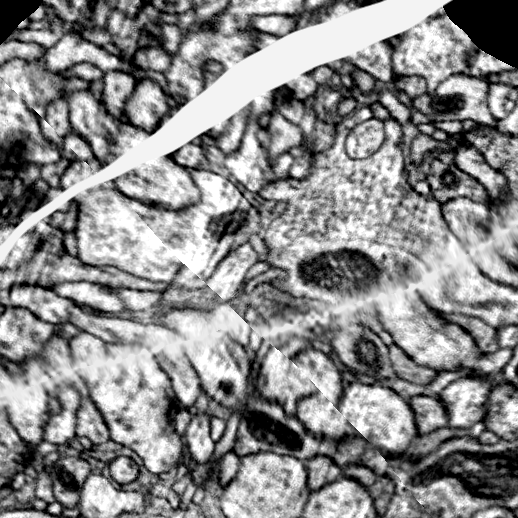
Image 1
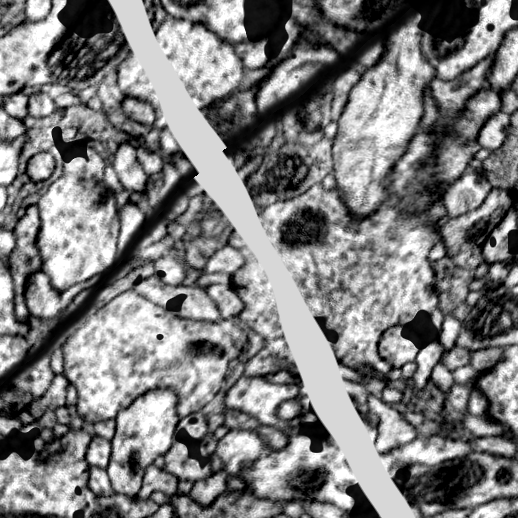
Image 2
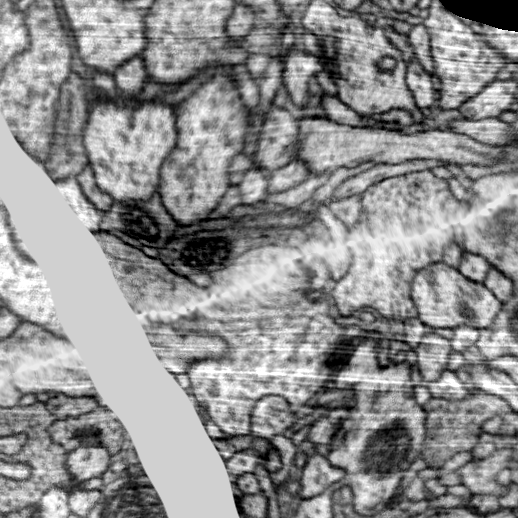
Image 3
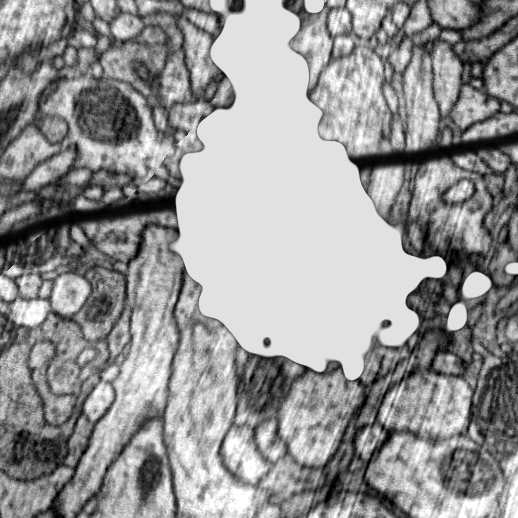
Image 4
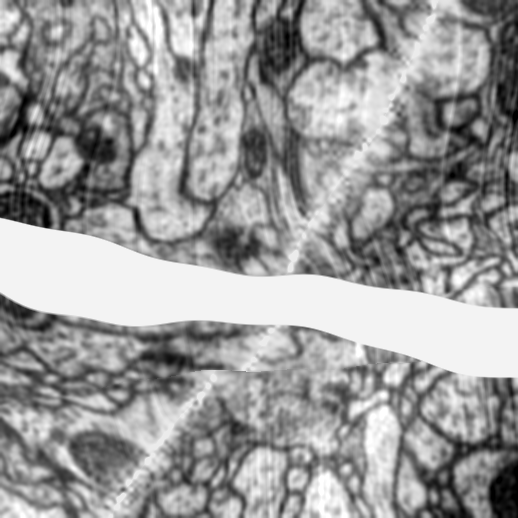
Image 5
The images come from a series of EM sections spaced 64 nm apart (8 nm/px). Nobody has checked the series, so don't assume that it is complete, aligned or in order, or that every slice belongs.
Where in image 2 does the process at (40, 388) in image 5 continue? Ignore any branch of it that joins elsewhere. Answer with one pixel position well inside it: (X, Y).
(396, 431)

